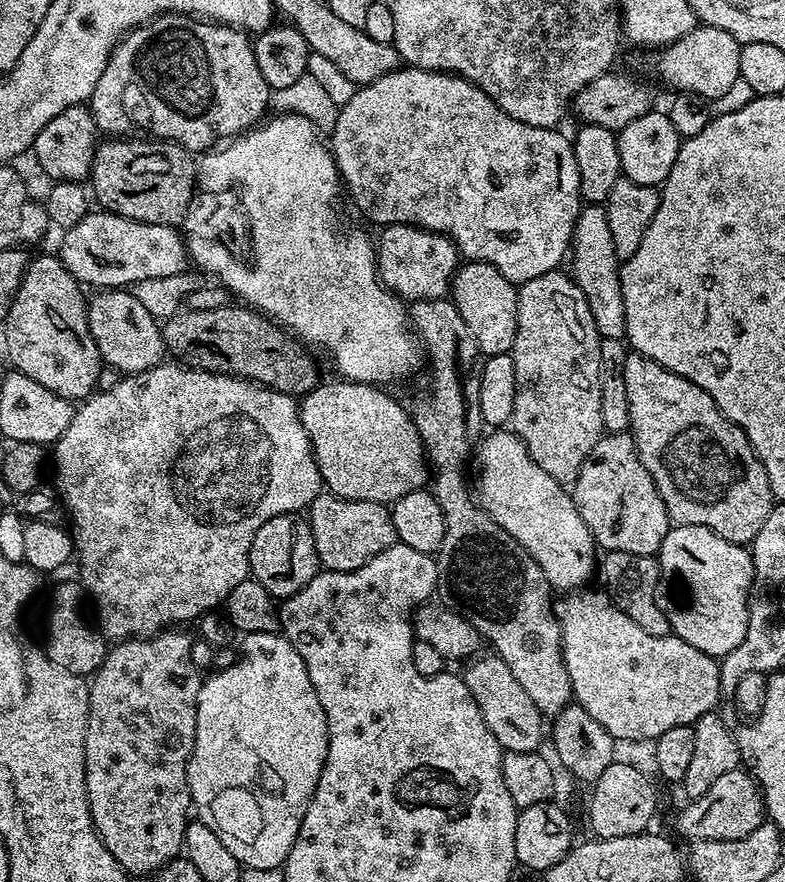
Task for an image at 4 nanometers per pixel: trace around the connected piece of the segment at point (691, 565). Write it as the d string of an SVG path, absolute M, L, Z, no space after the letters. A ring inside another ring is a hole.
M706 526L669 527L658 553L660 582L668 591L666 611L673 633L717 658L730 655L746 638L748 597L754 578L752 553L743 544L726 542Z

